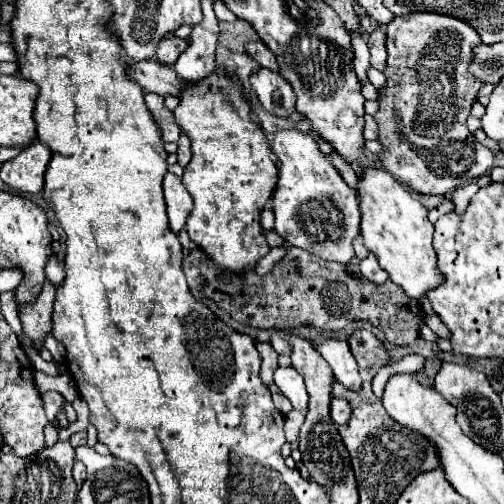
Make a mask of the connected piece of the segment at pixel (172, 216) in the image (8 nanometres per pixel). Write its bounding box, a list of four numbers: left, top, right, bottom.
[164,173,192,233]

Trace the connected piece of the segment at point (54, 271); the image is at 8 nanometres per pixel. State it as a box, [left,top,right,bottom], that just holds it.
[46,255,64,289]

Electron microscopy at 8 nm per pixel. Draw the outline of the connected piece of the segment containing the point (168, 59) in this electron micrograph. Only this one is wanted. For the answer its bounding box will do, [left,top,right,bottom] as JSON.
[156,37,188,65]

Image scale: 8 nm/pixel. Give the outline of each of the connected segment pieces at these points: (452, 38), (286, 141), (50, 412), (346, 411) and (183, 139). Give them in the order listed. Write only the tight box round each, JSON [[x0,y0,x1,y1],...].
[[374,13,494,195],[272,129,360,263],[44,393,64,423],[330,397,352,425],[178,133,192,167]]

